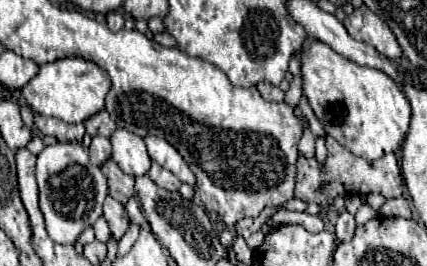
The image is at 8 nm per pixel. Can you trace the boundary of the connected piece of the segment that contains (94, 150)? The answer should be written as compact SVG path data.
M99 135L93 137L89 147L89 158L93 165L101 167L110 158L110 155L110 140Z

